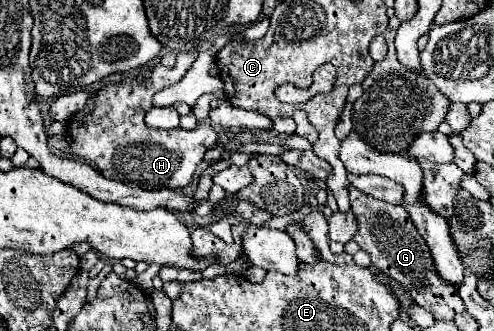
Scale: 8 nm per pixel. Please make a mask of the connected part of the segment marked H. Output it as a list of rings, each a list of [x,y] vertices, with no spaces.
[[[179,52],[173,68],[157,64],[147,80],[125,78],[121,82],[107,84],[97,92],[89,92],[85,108],[73,114],[67,122],[71,154],[95,166],[109,180],[143,186],[147,190],[185,188],[193,180],[203,154],[219,144],[219,134],[209,124],[197,124],[193,130],[153,130],[151,126],[145,126],[145,114],[151,110],[153,94],[179,82],[195,58],[197,54]]]

